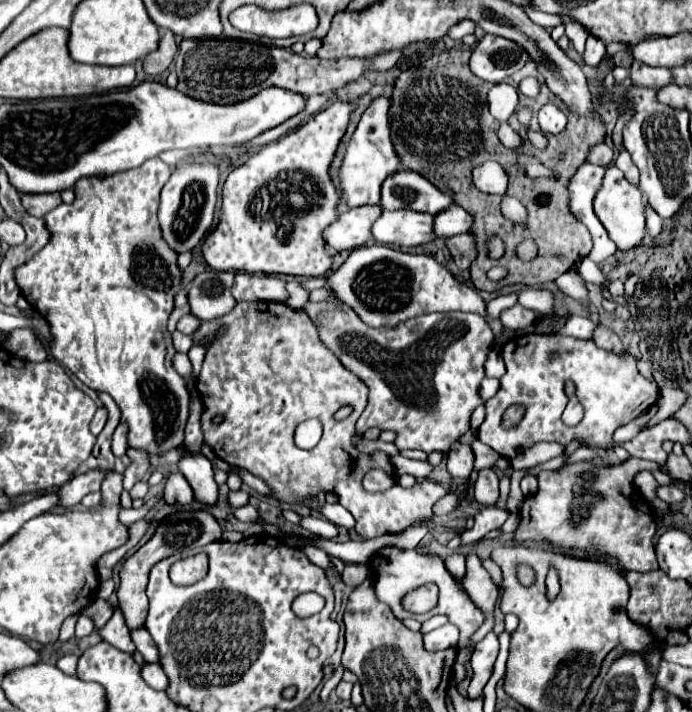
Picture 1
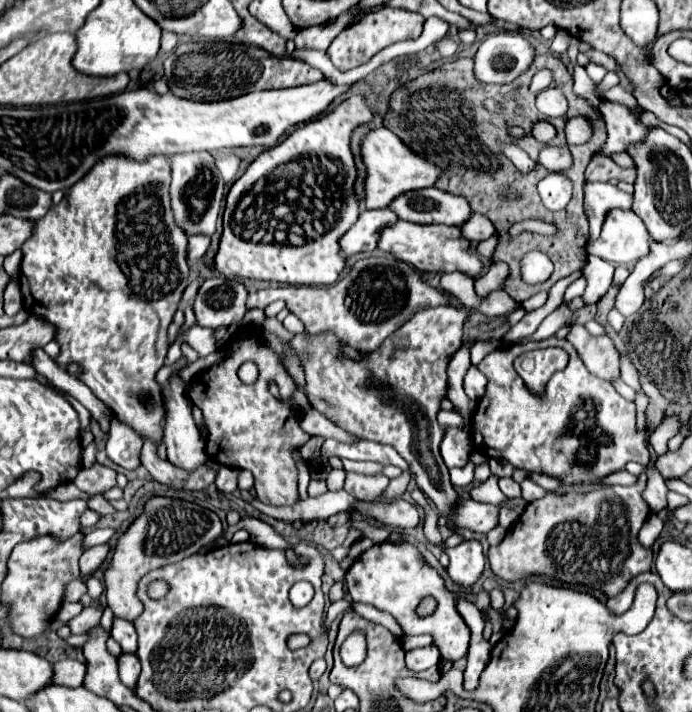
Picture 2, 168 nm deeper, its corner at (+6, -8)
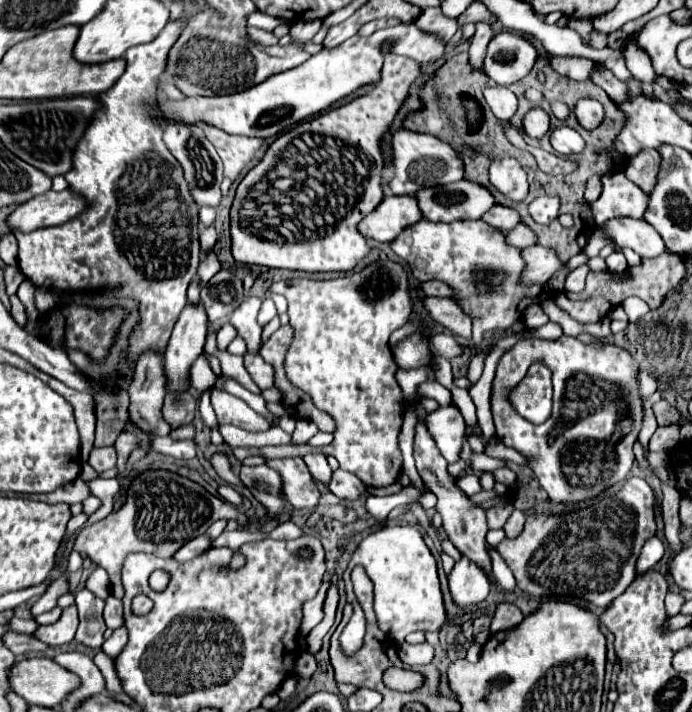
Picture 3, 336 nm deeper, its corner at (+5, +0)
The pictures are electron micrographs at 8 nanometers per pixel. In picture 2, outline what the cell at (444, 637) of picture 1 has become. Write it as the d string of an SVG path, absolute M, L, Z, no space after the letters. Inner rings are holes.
M435 644L425 646L425 648L415 648L415 650L407 652L407 656L405 656L405 664L409 666L409 670L417 670L417 672L437 666L439 662L441 662L441 654Z

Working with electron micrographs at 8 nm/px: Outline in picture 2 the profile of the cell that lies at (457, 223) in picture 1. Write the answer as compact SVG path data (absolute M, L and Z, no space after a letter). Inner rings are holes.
M473 214L473 216L469 218L469 222L465 222L465 224L461 226L461 232L465 232L465 236L467 236L473 244L479 244L481 240L487 240L487 238L495 236L495 234L497 234L497 228L495 228L495 224L493 224L487 216L483 216L483 214Z

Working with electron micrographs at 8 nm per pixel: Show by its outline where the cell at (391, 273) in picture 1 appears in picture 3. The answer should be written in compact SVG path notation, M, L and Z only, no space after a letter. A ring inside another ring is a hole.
M384 256L382 262L372 262L350 276L334 280L282 280L274 282L268 292L284 294L288 300L290 326L294 328L294 342L286 354L286 374L290 382L310 394L314 404L328 412L338 424L332 444L312 450L334 456L340 462L340 468L356 474L366 486L376 488L396 482L402 470L402 456L398 448L398 432L402 426L402 390L394 380L396 364L392 360L388 338L410 320L414 310L414 296L410 292L406 268Z

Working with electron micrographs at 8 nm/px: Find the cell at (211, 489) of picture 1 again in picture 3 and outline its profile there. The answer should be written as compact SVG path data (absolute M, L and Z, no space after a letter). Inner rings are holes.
M188 302L172 330L164 354L168 394L180 396L190 390L190 368L204 350L206 328L208 328L208 318L202 304L192 306Z

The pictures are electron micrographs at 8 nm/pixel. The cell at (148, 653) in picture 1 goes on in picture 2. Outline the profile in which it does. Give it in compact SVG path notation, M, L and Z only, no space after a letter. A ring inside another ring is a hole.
M115 616L113 626L111 626L111 636L121 644L121 648L125 652L135 652L137 650L137 632L135 632L135 628L129 620L123 620L123 618Z

